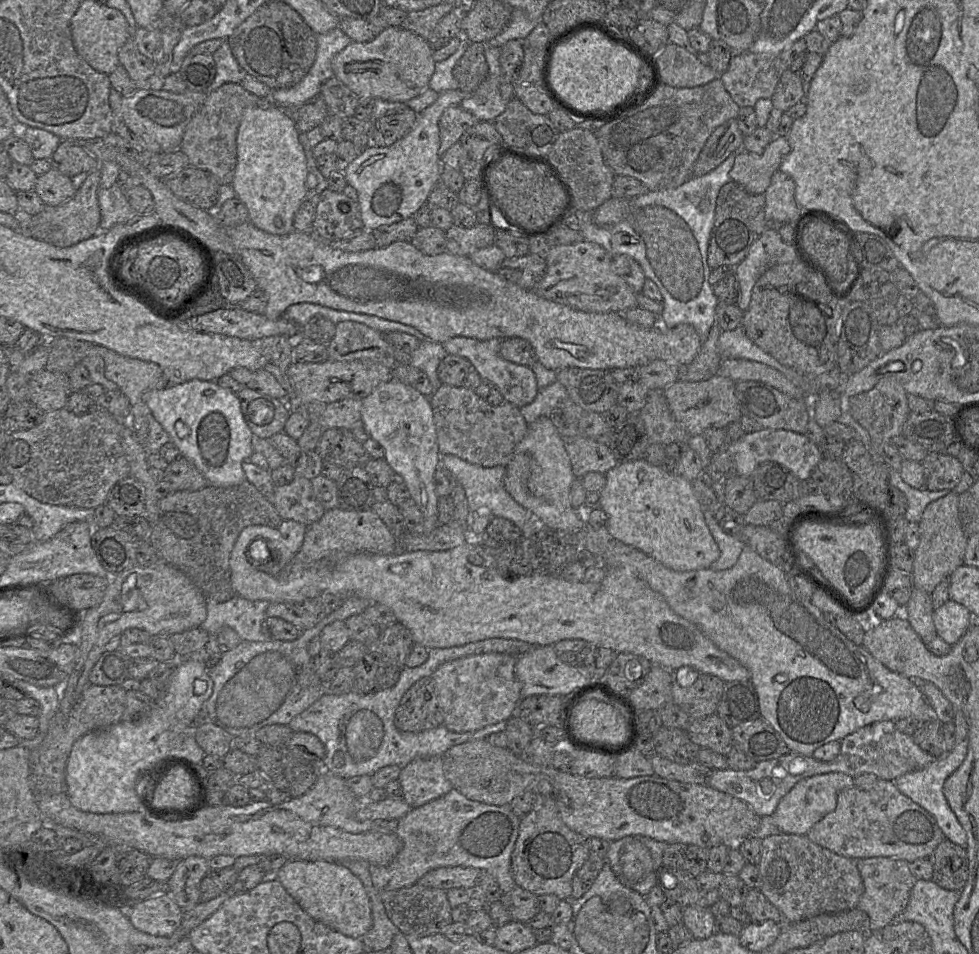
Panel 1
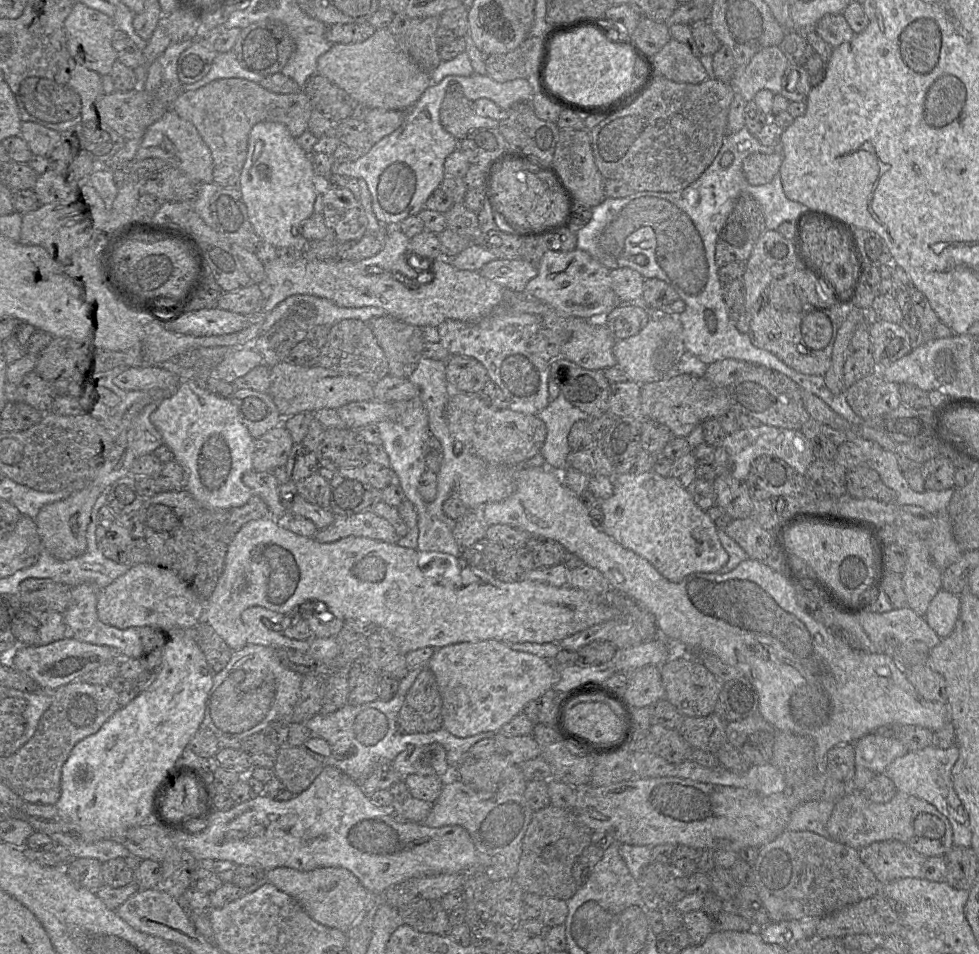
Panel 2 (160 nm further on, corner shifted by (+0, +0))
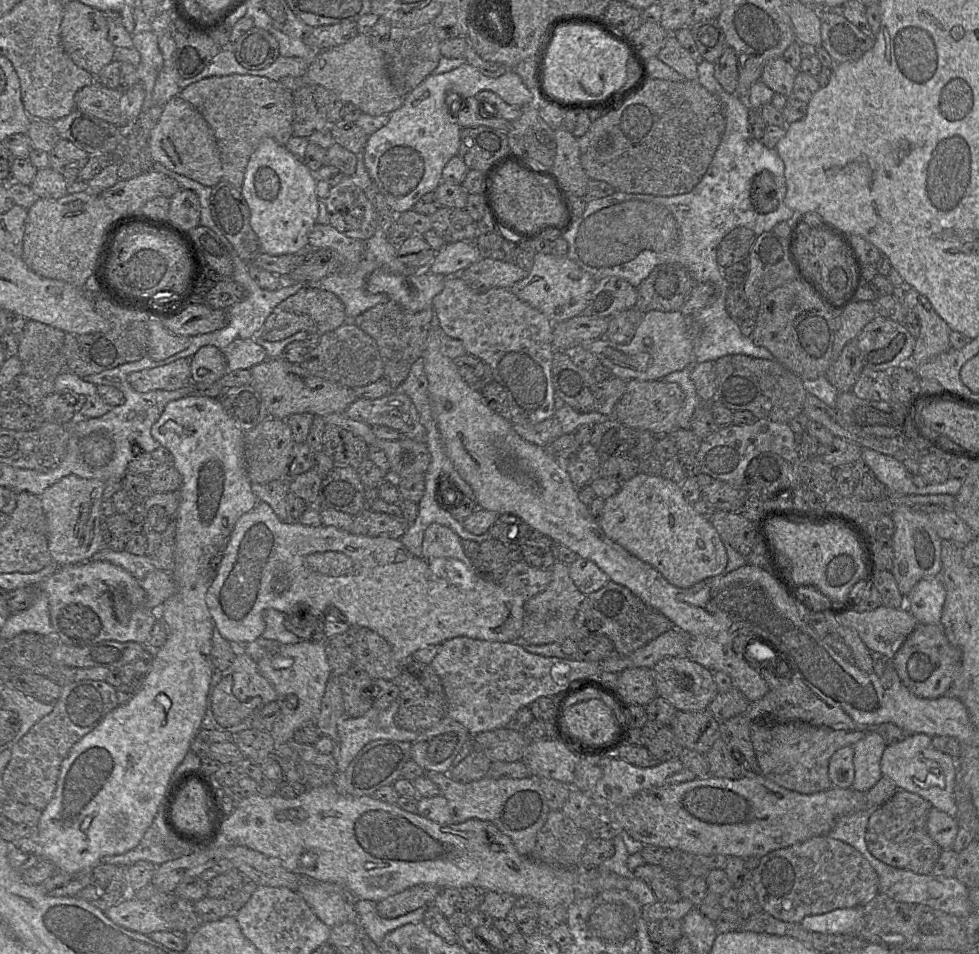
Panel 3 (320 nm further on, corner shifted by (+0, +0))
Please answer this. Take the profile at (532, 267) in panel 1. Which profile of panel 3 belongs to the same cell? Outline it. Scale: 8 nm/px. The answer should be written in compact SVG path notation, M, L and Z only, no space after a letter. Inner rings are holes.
M481 258L462 270L458 276L472 290L486 292L493 288L510 289L516 282L524 279L528 272L511 261Z

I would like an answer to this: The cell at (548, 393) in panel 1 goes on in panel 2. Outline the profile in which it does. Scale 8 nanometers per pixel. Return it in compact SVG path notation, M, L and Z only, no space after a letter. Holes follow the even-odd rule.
M562 394L549 402L537 417L545 423L547 429L540 454L548 468L562 473L567 468L567 456L571 451L567 440L570 429L575 422L589 420L590 417L572 406Z

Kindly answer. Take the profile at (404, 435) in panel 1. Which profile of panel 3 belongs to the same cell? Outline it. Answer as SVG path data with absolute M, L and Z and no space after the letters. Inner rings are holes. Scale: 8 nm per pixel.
M437 523L430 524L425 530L422 557L425 559L455 558L463 566L472 566L465 555L461 538L452 529Z

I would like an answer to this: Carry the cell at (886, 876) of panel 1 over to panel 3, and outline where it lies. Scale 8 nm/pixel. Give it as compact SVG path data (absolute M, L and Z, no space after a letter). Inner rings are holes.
M898 790L873 810L867 824L865 841L869 852L881 862L919 875L932 873L943 851L929 836L926 822L932 805L917 794Z

